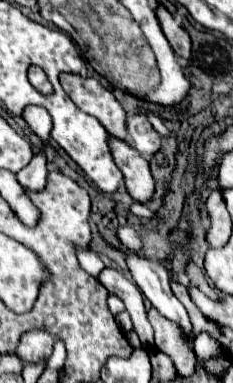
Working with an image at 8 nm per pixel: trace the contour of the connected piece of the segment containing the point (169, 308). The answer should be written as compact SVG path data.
M125 255L133 281L141 289L141 293L151 301L151 305L169 321L173 321L185 337L193 333L187 309L183 303L173 295L169 287L169 273L161 263L149 261L141 255Z

